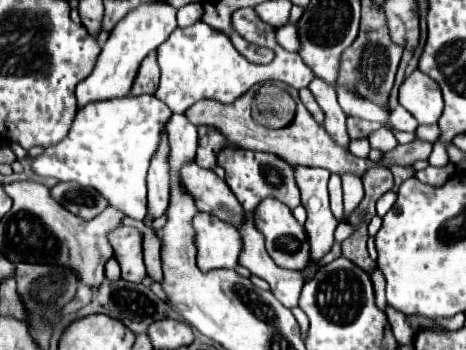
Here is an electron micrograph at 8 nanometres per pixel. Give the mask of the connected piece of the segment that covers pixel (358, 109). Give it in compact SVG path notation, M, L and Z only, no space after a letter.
M337 86L337 98L347 116L359 117L383 125L384 121L389 121L389 111L369 102L369 98L361 98L361 96L353 94L351 88Z

